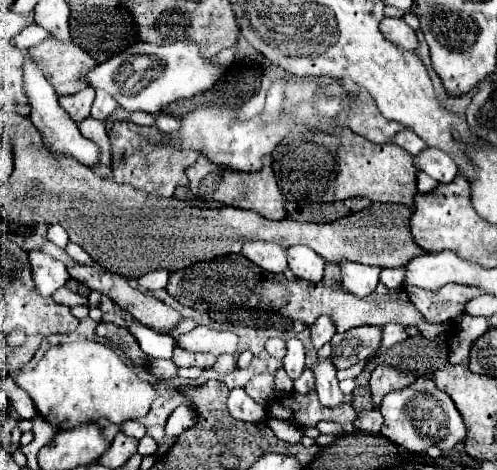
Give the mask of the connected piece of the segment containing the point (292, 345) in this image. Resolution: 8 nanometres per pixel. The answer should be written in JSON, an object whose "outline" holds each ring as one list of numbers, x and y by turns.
{"outline":[[290,338,290,340,286,340,286,348,288,348,288,352,284,356,284,370,292,380,296,380,302,374,302,370,306,368,304,366,304,346,298,338]]}

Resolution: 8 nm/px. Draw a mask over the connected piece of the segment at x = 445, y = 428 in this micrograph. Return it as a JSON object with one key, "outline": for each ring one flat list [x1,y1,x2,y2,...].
{"outline":[[420,378,410,388,384,396,380,412,384,416,382,434,390,442,404,446,410,452,424,452,430,446,438,446,442,452,446,452,452,450,466,436,466,426,460,412,454,408,454,402,446,392,438,390,430,378]]}

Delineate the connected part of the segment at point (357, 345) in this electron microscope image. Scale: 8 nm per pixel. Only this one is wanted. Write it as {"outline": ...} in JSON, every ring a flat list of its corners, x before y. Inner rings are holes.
{"outline":[[358,326,332,338,332,362,336,368,348,368,360,360,374,356,378,350,382,328]]}

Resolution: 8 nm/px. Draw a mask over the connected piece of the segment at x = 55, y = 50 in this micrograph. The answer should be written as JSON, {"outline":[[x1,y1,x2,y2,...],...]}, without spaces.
{"outline":[[46,38,32,48,32,54,44,62,56,94,76,94,90,86,86,74,96,68,96,60,78,44]]}

